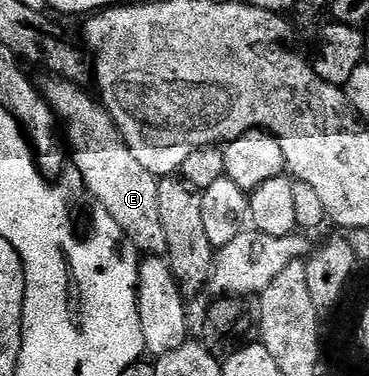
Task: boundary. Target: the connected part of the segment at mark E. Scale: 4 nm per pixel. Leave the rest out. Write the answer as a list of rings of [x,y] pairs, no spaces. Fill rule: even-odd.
[[[50,76],[41,81],[40,91],[54,111],[57,123],[66,127],[64,140],[68,145],[72,168],[74,164],[83,186],[94,195],[97,207],[116,218],[116,226],[124,230],[126,237],[138,247],[139,253],[162,256],[166,252],[166,242],[157,198],[159,177],[140,166],[136,154],[128,150],[108,110],[93,95],[90,97],[85,87],[61,80],[59,76]]]

